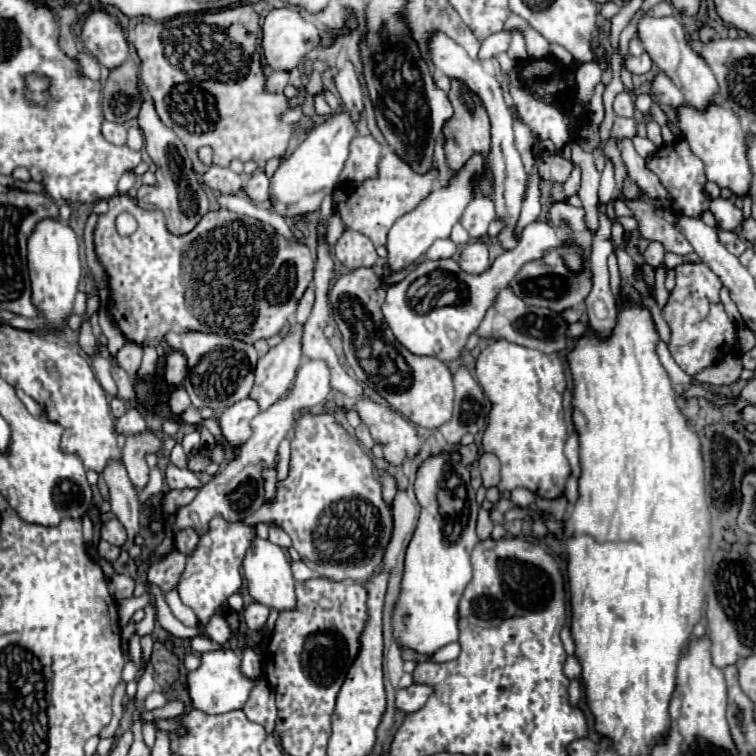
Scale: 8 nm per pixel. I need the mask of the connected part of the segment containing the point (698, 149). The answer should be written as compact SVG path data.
M682 104L676 108L678 128L684 134L690 150L704 162L706 178L716 182L720 188L730 188L734 194L744 196L750 186L750 166L746 160L746 132L740 126L734 110L708 104L704 110L696 110L694 106Z

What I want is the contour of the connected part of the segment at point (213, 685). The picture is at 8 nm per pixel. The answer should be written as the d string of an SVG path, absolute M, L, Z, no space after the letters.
M218 650L218 652L202 654L200 666L194 672L186 674L186 690L192 700L192 706L206 714L224 714L242 708L248 700L252 686L254 680L246 678L240 672L240 658L234 650Z

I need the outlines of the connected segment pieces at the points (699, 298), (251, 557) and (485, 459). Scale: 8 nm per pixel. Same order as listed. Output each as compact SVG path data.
M680 264L676 266L676 286L662 308L662 318L672 330L668 348L676 364L690 376L706 370L712 364L722 362L736 346L736 326L724 312L718 292L722 288L720 278L706 264Z
M256 538L250 546L250 550L246 552L244 558L244 576L248 582L248 592L250 596L268 606L274 608L278 612L286 612L286 610L294 610L296 608L296 594L294 594L294 578L292 578L292 570L290 570L290 562L286 552L280 546L274 546L270 540L262 540Z
M482 454L478 460L478 468L484 480L484 488L492 488L500 484L500 462L494 454Z

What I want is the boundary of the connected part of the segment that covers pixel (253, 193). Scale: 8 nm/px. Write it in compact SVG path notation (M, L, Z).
M262 170L254 172L254 174L248 178L248 182L246 182L246 186L244 186L244 192L246 192L254 202L266 202L266 200L268 200L268 176L266 176Z

